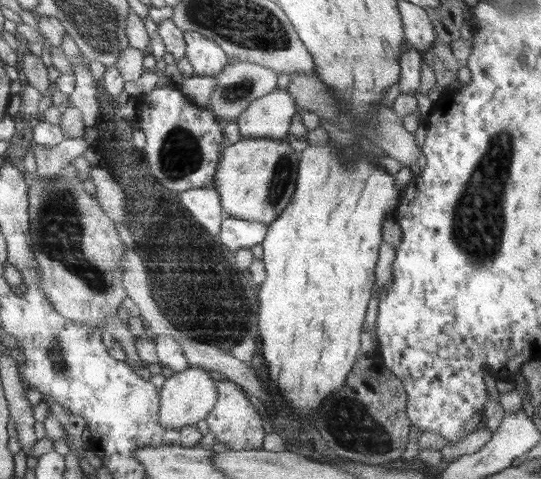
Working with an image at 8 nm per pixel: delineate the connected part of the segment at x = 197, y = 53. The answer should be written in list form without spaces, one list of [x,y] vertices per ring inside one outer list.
[[[196,31],[184,32],[188,43],[186,57],[194,65],[197,76],[216,77],[229,63],[226,51],[212,38]]]

